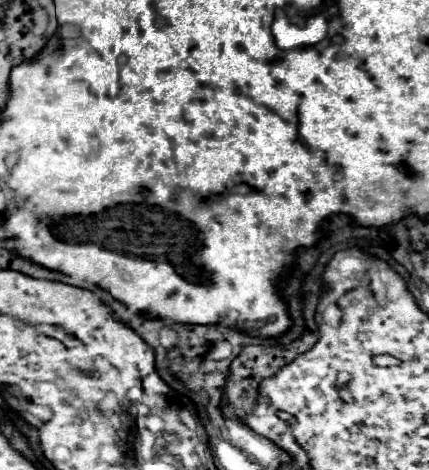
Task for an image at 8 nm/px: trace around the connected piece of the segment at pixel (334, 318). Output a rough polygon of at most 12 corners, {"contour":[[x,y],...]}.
{"contour":[[336,304],[323,312],[324,321],[331,326],[341,322],[341,309]]}

